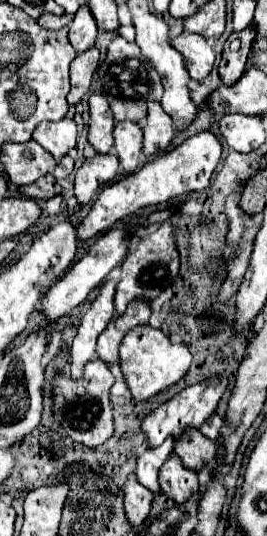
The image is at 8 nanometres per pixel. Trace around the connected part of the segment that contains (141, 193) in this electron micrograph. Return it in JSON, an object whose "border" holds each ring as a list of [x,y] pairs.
{"border":[[[205,131],[205,133],[193,135],[191,139],[183,141],[179,147],[167,151],[165,155],[161,155],[149,163],[145,163],[137,173],[125,175],[123,179],[107,185],[99,193],[89,215],[77,227],[79,239],[87,241],[87,239],[95,237],[97,233],[113,227],[115,221],[121,221],[121,219],[137,213],[139,209],[163,205],[163,203],[167,203],[175,197],[187,195],[191,191],[205,191],[209,187],[211,175],[213,175],[219,159],[221,159],[221,143],[213,133]]]}

